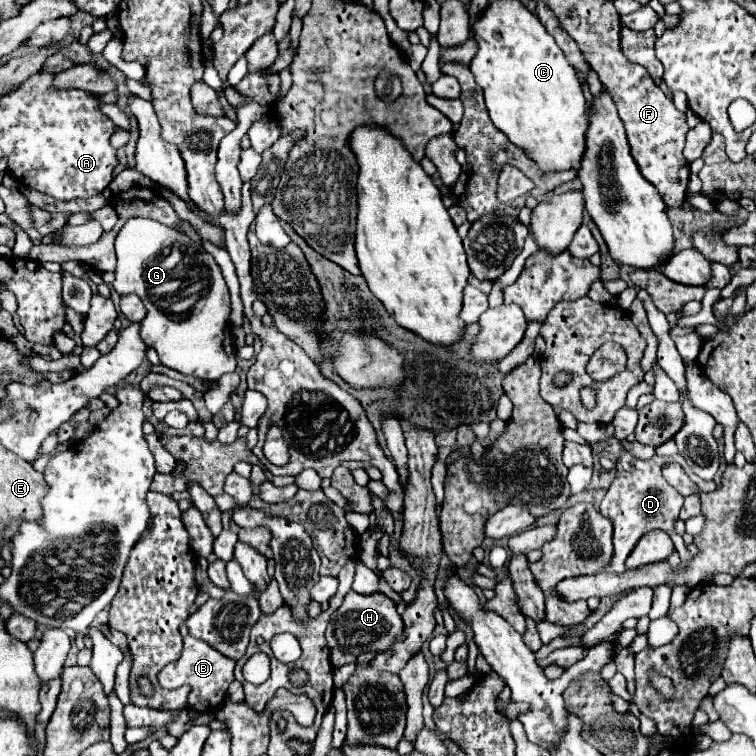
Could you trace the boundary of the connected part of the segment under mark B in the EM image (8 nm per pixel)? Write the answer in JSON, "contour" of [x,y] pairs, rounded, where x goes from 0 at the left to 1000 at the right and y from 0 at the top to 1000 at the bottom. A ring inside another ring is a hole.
{"contour":[[[246,843],[243,845],[243,861],[241,869],[233,877],[220,880],[209,898],[212,906],[220,911],[233,911],[238,906],[251,906],[254,917],[249,922],[249,933],[257,940],[270,940],[270,938],[286,938],[296,922],[299,922],[299,911],[302,906],[310,901],[310,874],[304,874],[302,869],[296,869],[294,864],[288,864],[283,856],[278,856],[275,851],[259,845],[259,843]]]}

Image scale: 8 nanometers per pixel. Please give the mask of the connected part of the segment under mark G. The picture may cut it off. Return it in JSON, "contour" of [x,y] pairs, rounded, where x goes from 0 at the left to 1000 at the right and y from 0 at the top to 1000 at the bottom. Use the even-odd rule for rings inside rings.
{"contour":[[[172,290],[153,313],[153,372],[151,382],[156,388],[180,388],[193,403],[193,419],[185,427],[185,446],[190,454],[204,462],[214,483],[241,493],[267,501],[288,501],[296,493],[312,488],[312,459],[307,454],[307,438],[302,430],[304,417],[304,390],[302,377],[294,366],[294,358],[283,340],[272,335],[262,321],[251,321],[238,306],[220,300],[204,290]],[[254,390],[254,406],[233,406],[235,398]]]}

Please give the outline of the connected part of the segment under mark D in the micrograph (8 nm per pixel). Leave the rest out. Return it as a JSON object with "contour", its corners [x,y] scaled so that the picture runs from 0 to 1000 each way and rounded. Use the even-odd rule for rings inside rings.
{"contour":[[[825,594],[820,607],[815,610],[815,631],[807,639],[802,655],[799,655],[796,665],[794,665],[794,679],[799,684],[804,684],[810,689],[810,694],[812,694],[812,734],[810,734],[810,745],[807,745],[812,758],[825,758],[828,755],[825,745],[828,745],[831,734],[836,731],[836,726],[841,724],[847,710],[865,702],[865,700],[876,700],[894,718],[894,726],[899,729],[902,750],[907,750],[910,742],[915,739],[915,734],[910,731],[902,710],[897,710],[894,702],[892,702],[892,694],[897,689],[897,679],[899,679],[905,657],[876,628],[876,615],[889,612],[889,610],[899,612],[905,618],[905,623],[913,628],[913,634],[921,634],[921,639],[931,642],[929,644],[931,649],[944,649],[947,647],[944,636],[931,636],[923,628],[918,628],[918,623],[913,623],[913,618],[907,615],[907,610],[899,602],[892,602],[892,604],[865,602],[862,607],[849,610],[849,607],[839,604],[833,597]]]}

